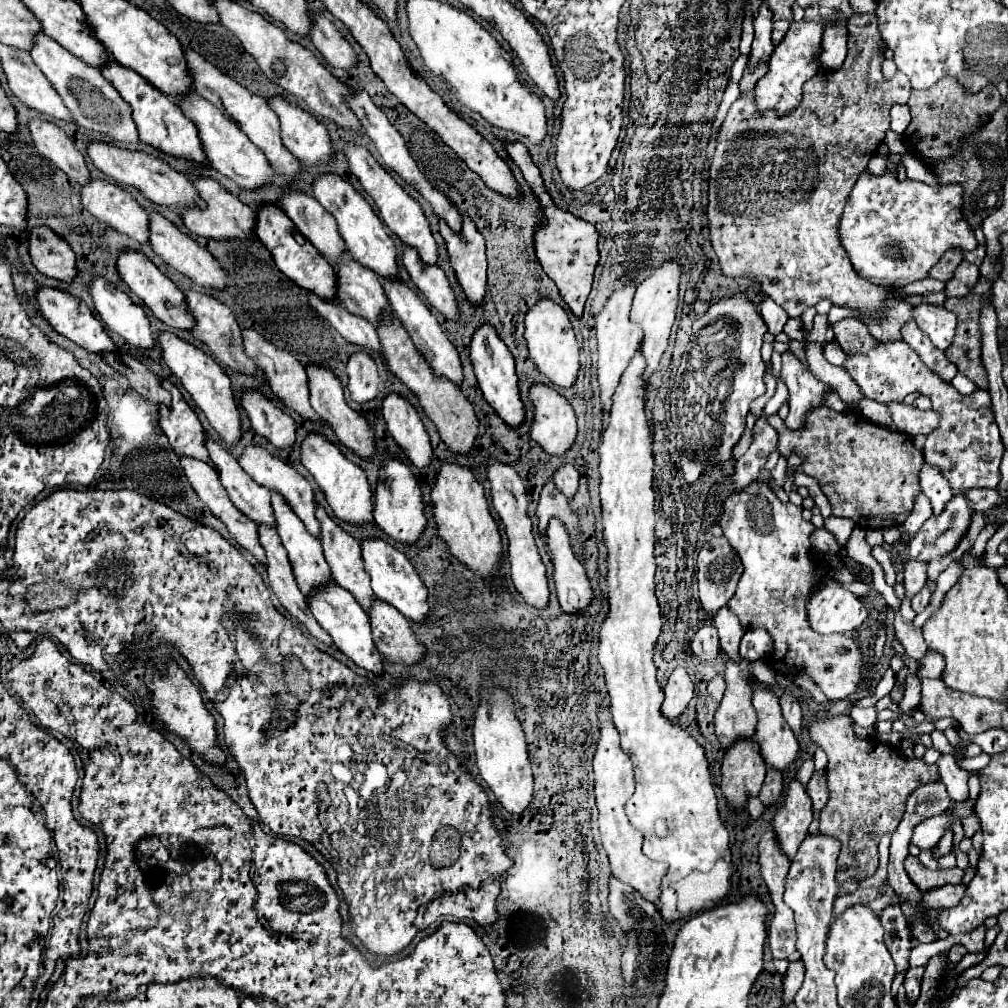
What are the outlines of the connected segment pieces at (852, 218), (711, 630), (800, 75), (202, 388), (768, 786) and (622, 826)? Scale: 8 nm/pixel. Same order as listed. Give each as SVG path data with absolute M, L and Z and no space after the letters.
M861 173L839 223L841 243L845 245L853 269L867 281L885 287L905 287L925 279L929 267L947 249L977 249L977 239L961 217L961 185L941 185L939 191L919 181L897 181L891 173L881 177Z
M705 625L701 627L691 643L693 653L701 659L701 661L713 661L717 659L719 651L719 637L717 637L717 627L715 625Z
M833 13L819 21L803 19L789 27L785 39L775 47L775 51L769 59L769 71L755 83L755 105L757 105L759 113L773 109L777 113L777 117L785 117L797 109L797 105L801 103L803 83L809 81L811 77L815 77L821 69L819 57L823 51L823 45L821 45L823 33L825 33L825 25L833 23L833 21L841 21L841 13Z
M159 333L159 347L163 355L163 363L171 369L171 373L181 381L181 385L189 391L191 399L197 403L197 407L207 415L213 429L221 435L225 443L237 443L241 437L241 417L237 411L237 403L231 393L231 381L227 373L219 367L219 363L207 355L203 349L195 347L193 343L173 335L173 333Z
M769 769L767 777L765 777L765 783L763 783L763 789L759 793L761 803L765 807L775 805L779 801L779 797L781 797L781 791L783 791L783 775L781 775L781 771Z
M607 701L599 703L597 711L599 719L599 741L597 751L593 757L593 773L595 773L595 803L599 809L599 833L601 833L601 845L609 855L611 861L611 873L621 879L623 883L631 885L635 891L639 891L647 901L655 903L659 897L659 883L665 875L665 865L655 863L647 859L641 851L643 835L627 821L627 815L623 811L625 801L635 791L635 771L629 755L619 745L619 733L611 721L611 711L607 707Z

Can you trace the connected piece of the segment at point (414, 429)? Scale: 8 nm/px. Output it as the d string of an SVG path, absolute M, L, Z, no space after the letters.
M389 393L383 399L383 419L399 447L407 453L407 457L423 469L431 461L431 443L429 435L423 427L423 421L419 419L417 409L401 395Z

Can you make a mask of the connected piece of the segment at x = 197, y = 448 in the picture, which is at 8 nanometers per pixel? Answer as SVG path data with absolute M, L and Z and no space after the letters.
M163 381L163 387L171 393L173 401L171 407L159 405L159 425L167 435L171 447L175 449L177 455L187 455L209 463L209 455L203 447L205 431L195 411L185 403L181 391L173 383Z

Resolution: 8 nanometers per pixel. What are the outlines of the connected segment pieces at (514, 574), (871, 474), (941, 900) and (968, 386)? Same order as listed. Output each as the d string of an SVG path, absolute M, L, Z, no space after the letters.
M487 457L487 477L491 481L491 497L493 497L493 507L497 515L501 517L505 525L505 533L509 539L509 563L511 563L511 579L515 589L523 595L523 599L537 607L543 609L549 603L549 589L547 589L547 577L545 577L545 565L539 557L535 537L531 533L531 519L527 515L527 491L523 485L523 479L515 473L513 467L507 463L501 463L493 457Z
M813 407L809 415L805 415L805 425L801 429L783 430L779 433L779 453L789 459L793 453L801 457L801 465L795 471L801 471L809 477L815 477L827 495L833 515L849 517L863 529L889 529L897 527L901 519L905 519L915 503L915 497L921 493L919 489L919 469L923 463L923 453L913 445L913 439L905 433L891 431L865 419L859 411L833 411L829 407Z
M965 883L961 885L943 885L939 889L933 889L929 893L923 893L921 907L925 909L941 909L941 907L955 907L961 903L961 897L965 895Z
M957 373L957 377L955 377L955 381L953 381L953 387L955 387L957 391L961 391L961 395L971 395L971 393L977 389L975 383L971 383L969 379L961 377L959 373Z

